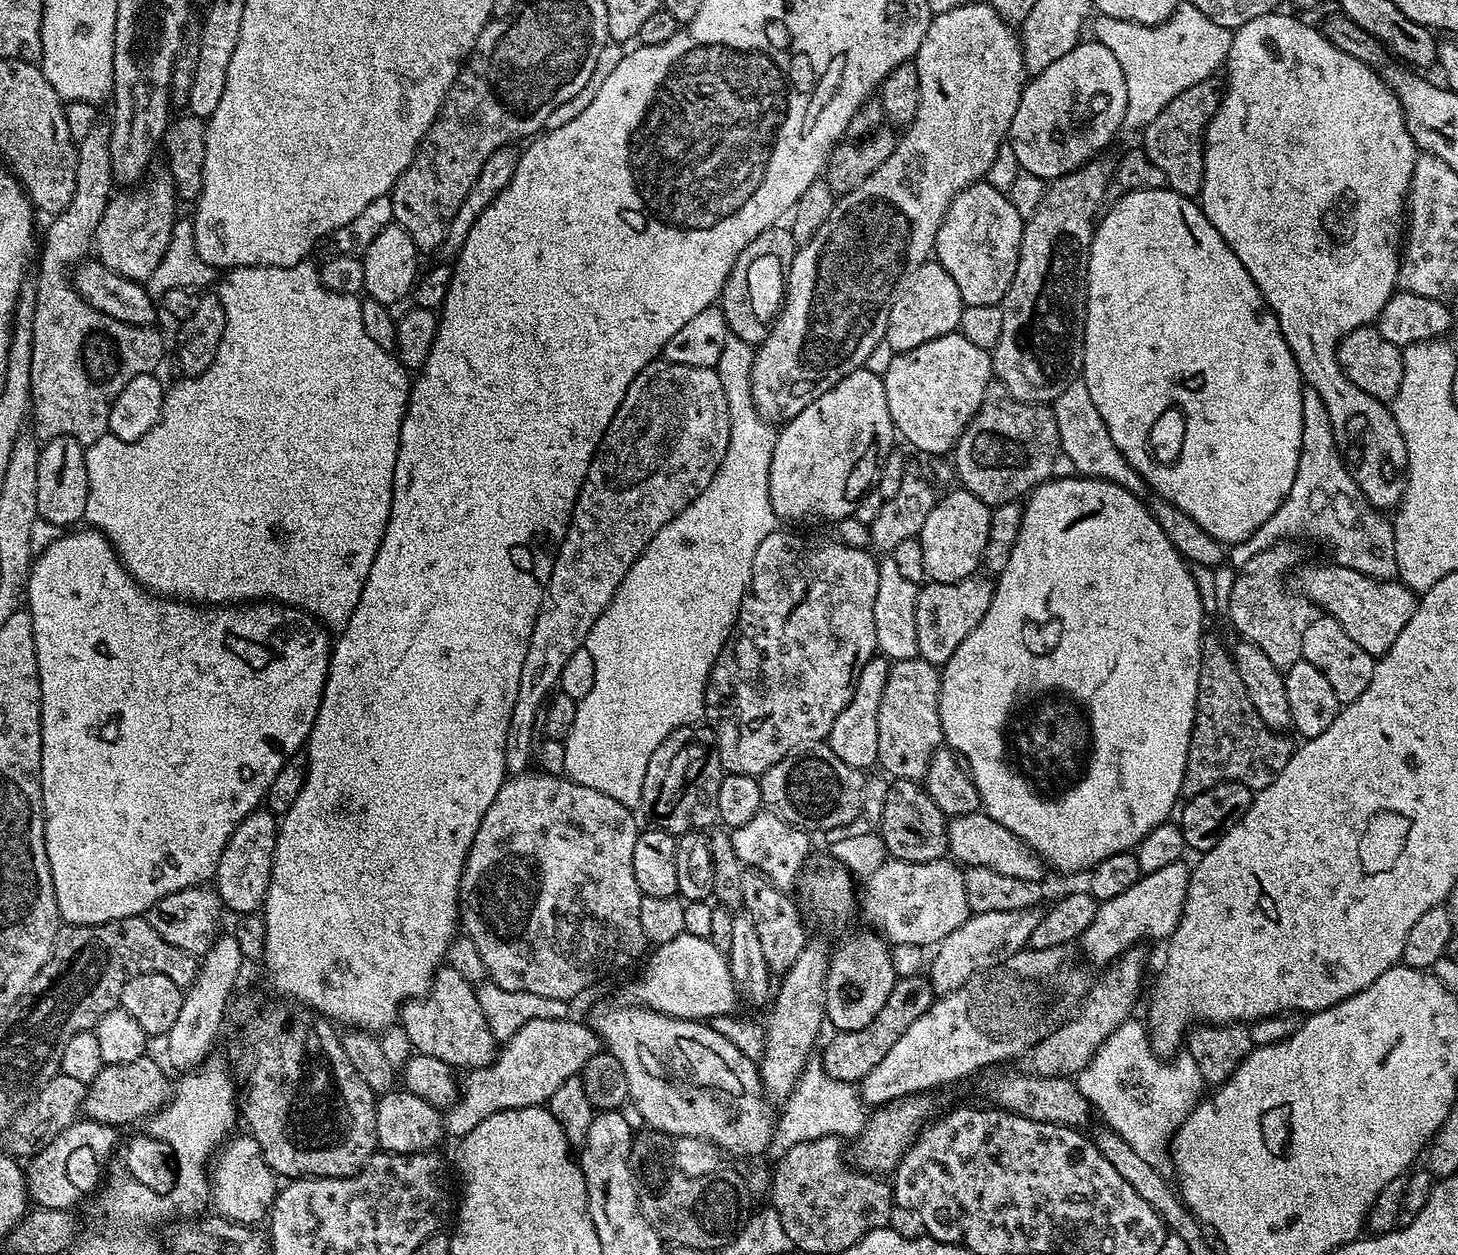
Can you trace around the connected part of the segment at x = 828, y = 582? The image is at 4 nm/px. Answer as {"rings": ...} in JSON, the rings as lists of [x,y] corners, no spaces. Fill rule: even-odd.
{"rings":[[[783,530],[771,532],[769,536],[762,538],[762,546],[758,546],[758,551],[754,553],[752,586],[742,602],[736,625],[732,627],[732,637],[722,646],[704,691],[704,720],[707,727],[716,733],[716,749],[725,773],[746,774],[758,778],[789,752],[794,752],[806,744],[823,741],[827,737],[828,731],[834,726],[834,718],[838,718],[838,714],[846,710],[846,702],[850,702],[854,686],[866,662],[870,662],[870,658],[878,652],[874,634],[874,594],[878,594],[879,569],[877,557],[871,551],[846,546],[835,538],[823,540],[820,536],[795,536],[794,533]]]}

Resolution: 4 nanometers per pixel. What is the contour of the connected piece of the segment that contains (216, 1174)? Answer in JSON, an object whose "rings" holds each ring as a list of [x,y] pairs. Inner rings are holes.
{"rings":[[[250,1134],[243,1135],[233,1135],[227,1139],[213,1157],[209,1175],[210,1202],[217,1215],[254,1226],[271,1211],[278,1191],[278,1180],[265,1162],[257,1140]]]}

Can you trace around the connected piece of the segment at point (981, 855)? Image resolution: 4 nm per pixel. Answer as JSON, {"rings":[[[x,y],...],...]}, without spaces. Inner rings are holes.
{"rings":[[[983,810],[953,816],[948,820],[948,850],[953,861],[973,868],[986,866],[998,870],[998,874],[1010,874],[1010,878],[1026,878],[1043,881],[1046,865],[1040,855],[1022,838],[1018,838],[1002,822],[994,822]],[[961,860],[961,861],[960,861]]]}

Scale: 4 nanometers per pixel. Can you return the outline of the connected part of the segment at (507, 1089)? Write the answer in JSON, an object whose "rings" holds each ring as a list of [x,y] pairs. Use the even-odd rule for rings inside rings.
{"rings":[[[538,1018],[534,1022],[526,1022],[518,1034],[514,1034],[509,1040],[503,1041],[498,1055],[490,1063],[482,1065],[480,1068],[471,1069],[468,1076],[459,1085],[459,1096],[456,1103],[447,1109],[443,1117],[444,1131],[450,1137],[462,1138],[478,1126],[478,1122],[486,1122],[490,1114],[498,1114],[502,1110],[518,1110],[519,1108],[535,1108],[547,1105],[550,1094],[566,1082],[566,1078],[580,1076],[586,1062],[594,1055],[602,1051],[602,1041],[596,1035],[596,1031],[587,1023],[579,1024],[573,1018]]]}

